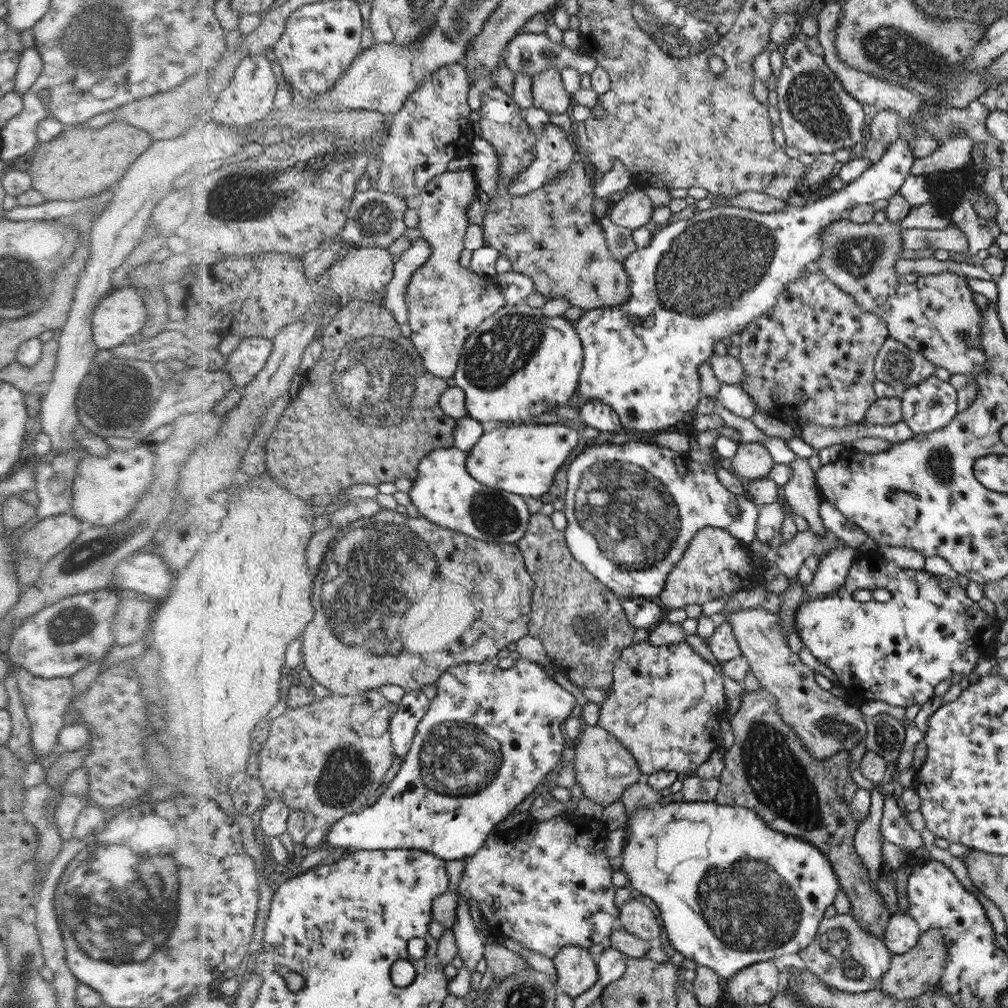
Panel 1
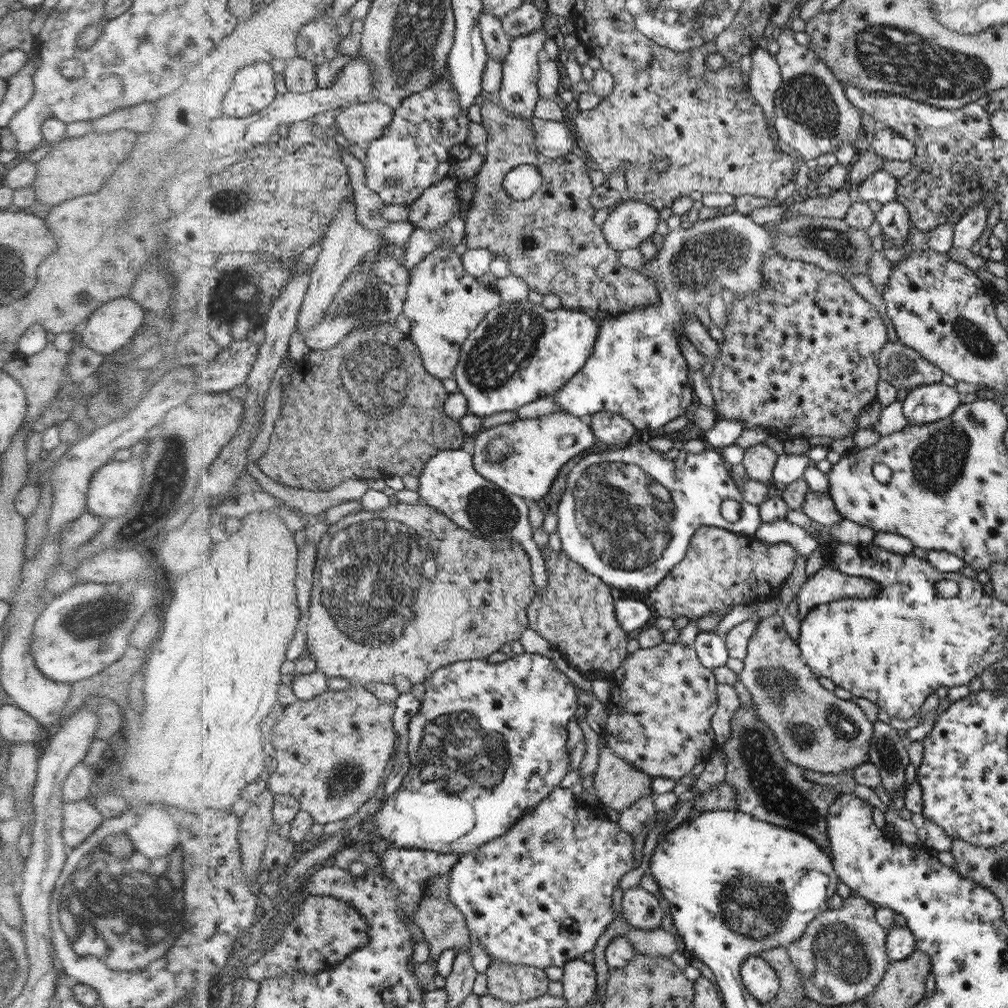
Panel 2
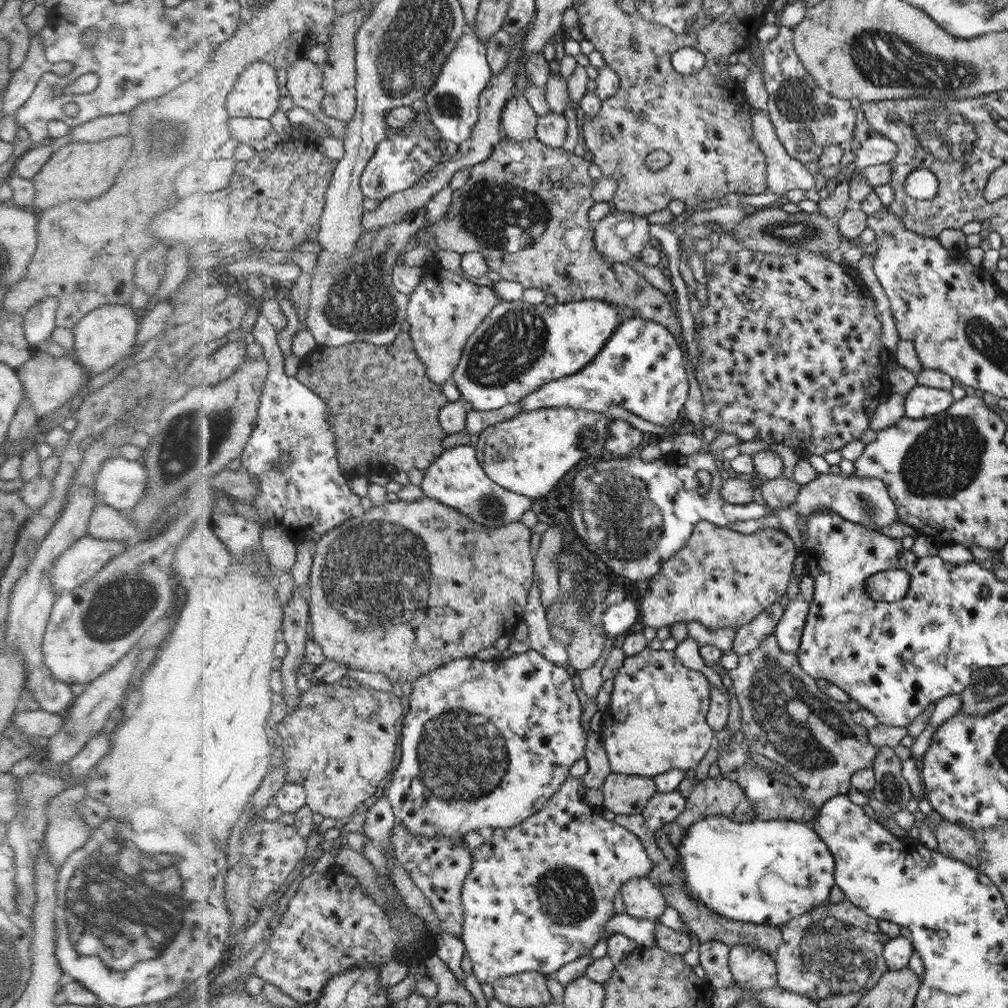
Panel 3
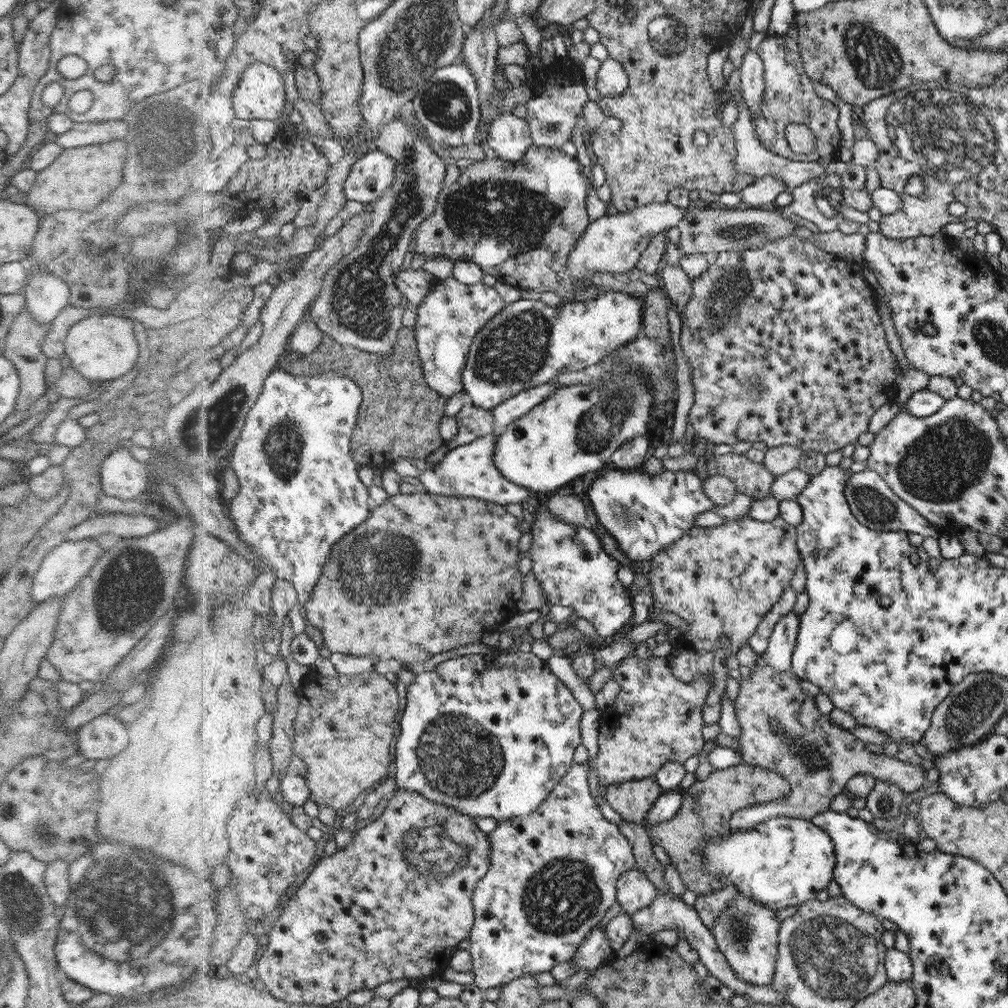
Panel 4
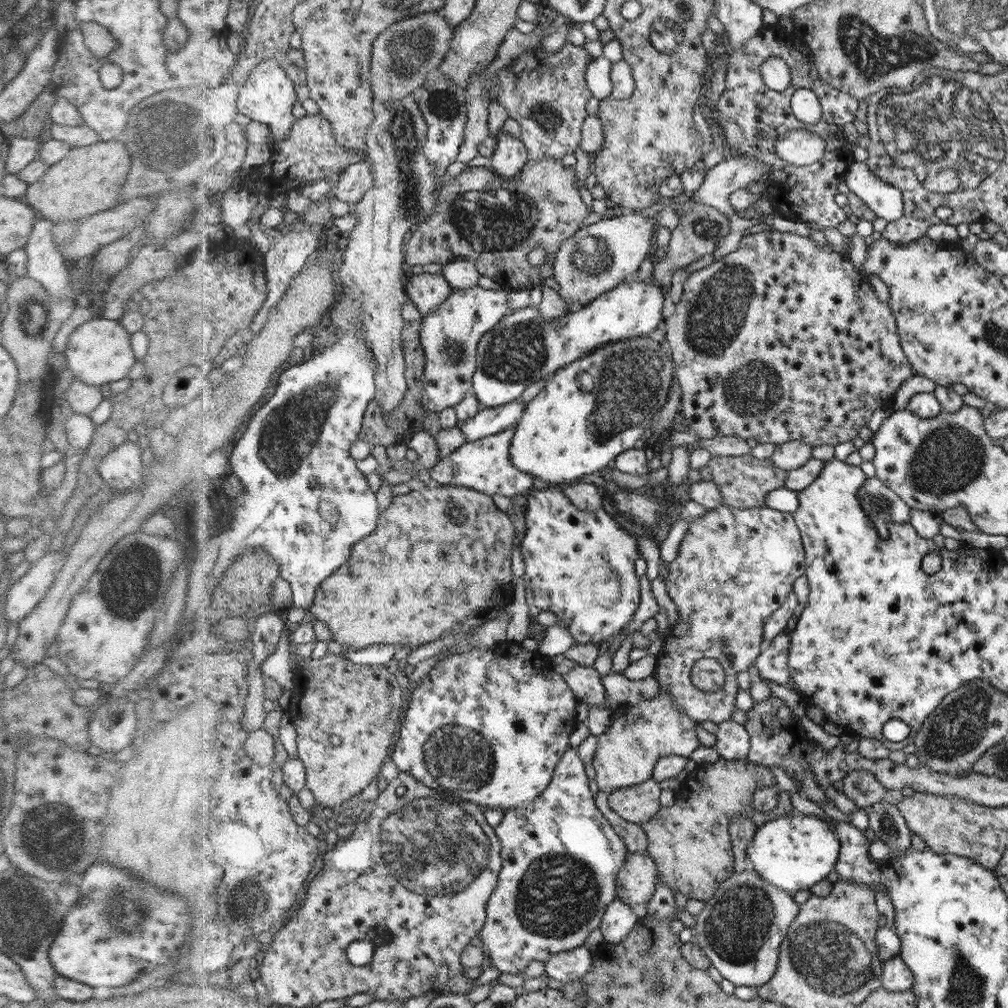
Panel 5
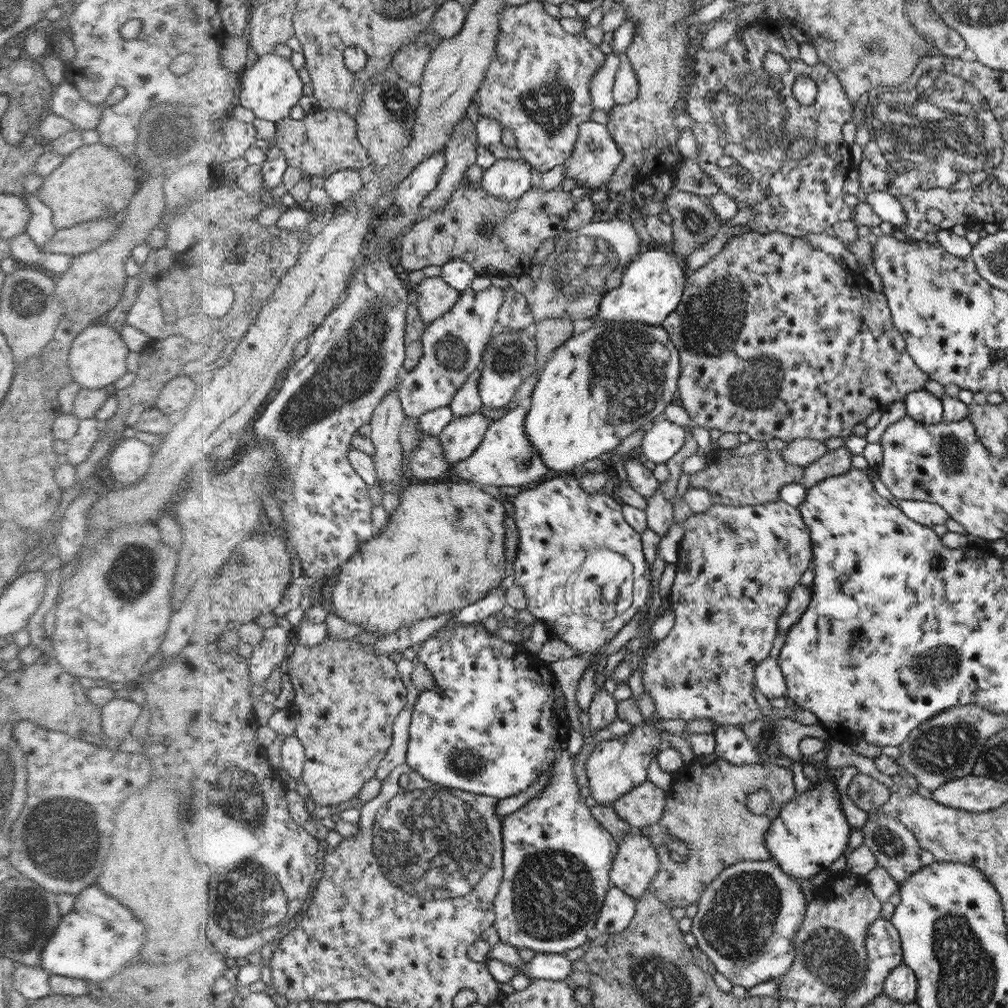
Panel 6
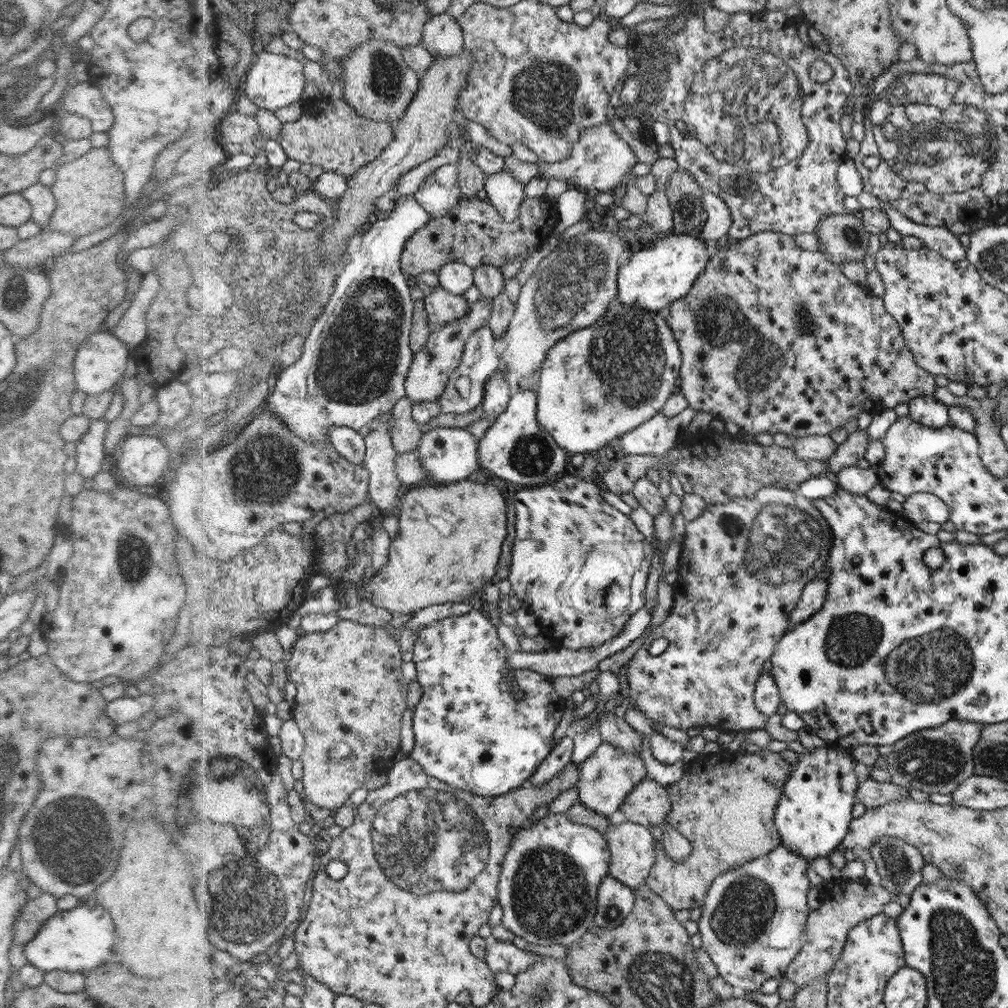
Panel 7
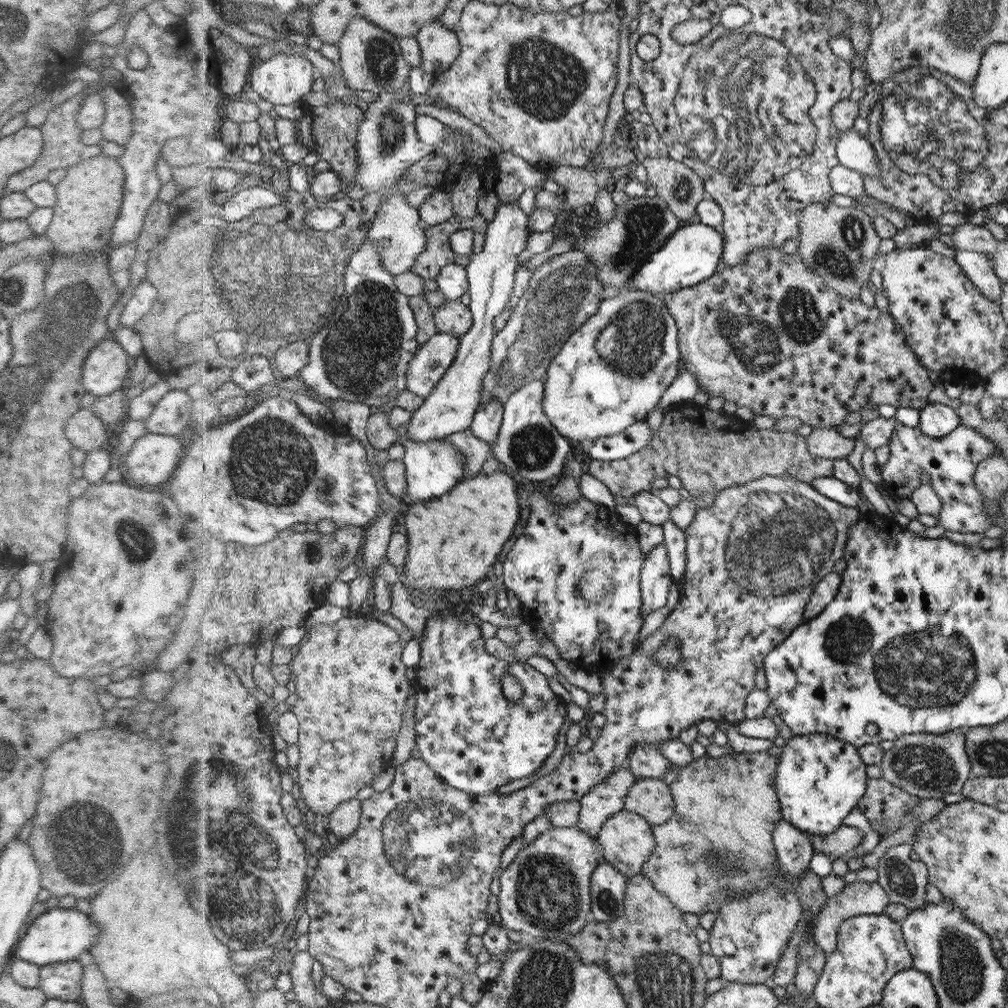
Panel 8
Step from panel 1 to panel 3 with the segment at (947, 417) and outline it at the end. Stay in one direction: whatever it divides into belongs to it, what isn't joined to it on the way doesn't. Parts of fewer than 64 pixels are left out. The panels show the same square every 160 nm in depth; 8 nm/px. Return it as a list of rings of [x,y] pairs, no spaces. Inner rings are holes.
[[[916,385],[905,395],[905,416],[924,418],[944,412],[955,401],[949,390]]]

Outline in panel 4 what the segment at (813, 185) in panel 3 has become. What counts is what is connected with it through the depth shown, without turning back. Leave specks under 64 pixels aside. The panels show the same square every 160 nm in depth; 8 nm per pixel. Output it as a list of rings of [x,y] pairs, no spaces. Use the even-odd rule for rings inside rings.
[[[746,51],[741,70],[740,90],[744,102],[748,105],[751,120],[755,120],[763,105],[765,80],[763,77],[763,60],[757,52]],[[772,175],[764,176],[761,180],[756,180],[754,184],[749,185],[744,191],[737,193],[741,196],[741,207],[776,207],[776,198],[782,192],[790,191],[782,180],[772,178]]]

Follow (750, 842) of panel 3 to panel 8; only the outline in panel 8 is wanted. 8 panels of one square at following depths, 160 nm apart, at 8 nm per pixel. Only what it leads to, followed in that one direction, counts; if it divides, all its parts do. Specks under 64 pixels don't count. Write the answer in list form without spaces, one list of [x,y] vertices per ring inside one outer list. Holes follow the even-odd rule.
[[[814,732],[795,735],[786,741],[786,745],[782,747],[780,761],[777,763],[776,789],[781,801],[781,818],[788,820],[810,837],[812,834],[826,836],[837,832],[843,826],[844,818],[858,807],[857,804],[861,802],[862,795],[866,792],[867,764],[861,759],[856,746],[829,734]]]

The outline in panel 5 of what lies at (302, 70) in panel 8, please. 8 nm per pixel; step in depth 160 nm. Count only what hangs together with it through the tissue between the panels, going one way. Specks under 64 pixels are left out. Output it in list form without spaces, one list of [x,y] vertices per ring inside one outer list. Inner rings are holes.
[[[265,60],[259,64],[247,79],[247,83],[241,88],[239,95],[239,111],[251,120],[267,124],[274,132],[277,141],[290,136],[293,126],[297,123],[294,116],[294,106],[298,102],[298,84],[277,60]]]

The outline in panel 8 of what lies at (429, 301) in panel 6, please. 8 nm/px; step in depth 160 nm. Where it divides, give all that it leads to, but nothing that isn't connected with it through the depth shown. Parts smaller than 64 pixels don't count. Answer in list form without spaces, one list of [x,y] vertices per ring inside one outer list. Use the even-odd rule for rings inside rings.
[[[447,300],[437,308],[435,317],[440,333],[447,332],[459,338],[470,330],[473,323],[468,306],[464,306],[459,300]]]

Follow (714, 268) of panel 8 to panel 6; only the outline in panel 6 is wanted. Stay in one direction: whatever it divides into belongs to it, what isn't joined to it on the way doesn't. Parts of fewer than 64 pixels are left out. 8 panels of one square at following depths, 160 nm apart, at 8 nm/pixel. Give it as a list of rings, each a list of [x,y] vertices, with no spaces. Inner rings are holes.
[[[660,249],[643,250],[642,254],[635,256],[633,262],[627,266],[620,287],[608,292],[601,302],[601,310],[592,318],[599,322],[640,322],[650,326],[661,325],[670,314],[677,311],[678,304],[682,301],[685,292],[684,269],[686,258],[681,258],[675,252],[665,252]]]

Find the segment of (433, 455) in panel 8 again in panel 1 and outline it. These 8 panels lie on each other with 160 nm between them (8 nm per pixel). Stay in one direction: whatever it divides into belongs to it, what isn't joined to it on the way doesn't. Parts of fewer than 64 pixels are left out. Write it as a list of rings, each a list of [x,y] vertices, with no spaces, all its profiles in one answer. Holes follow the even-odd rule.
[[[924,109],[922,112],[914,113],[911,116],[911,121],[907,123],[901,122],[901,135],[886,149],[886,154],[878,162],[872,164],[862,177],[858,177],[853,182],[845,184],[841,190],[830,191],[821,200],[808,202],[806,206],[800,206],[800,208],[788,205],[786,208],[773,213],[757,213],[746,210],[746,208],[714,206],[709,211],[695,212],[693,218],[680,220],[680,222],[674,222],[670,226],[666,226],[658,234],[653,234],[652,239],[650,239],[645,248],[637,248],[634,252],[631,252],[630,256],[626,257],[626,260],[622,262],[628,273],[629,280],[631,280],[629,286],[630,300],[626,304],[616,307],[585,309],[583,315],[576,322],[578,336],[581,337],[581,343],[584,345],[584,366],[581,372],[581,383],[578,385],[578,390],[580,390],[580,395],[577,396],[578,400],[582,400],[584,403],[590,399],[601,400],[620,414],[622,428],[634,428],[634,430],[639,430],[643,433],[655,429],[665,429],[679,423],[686,413],[690,412],[692,408],[696,409],[696,406],[698,406],[701,385],[699,366],[706,363],[710,356],[714,355],[714,342],[730,338],[732,334],[741,332],[749,322],[753,322],[755,318],[759,318],[759,316],[767,314],[771,309],[774,309],[774,305],[777,304],[777,300],[780,299],[787,284],[791,284],[791,282],[795,282],[800,276],[803,276],[805,270],[812,269],[814,271],[816,269],[819,258],[825,252],[825,244],[820,240],[822,231],[826,231],[836,221],[848,218],[854,207],[864,204],[872,205],[879,200],[889,201],[894,194],[899,193],[899,189],[904,184],[915,160],[909,142],[923,135],[925,127],[925,124],[923,126],[923,116],[927,116],[927,114],[929,112]]]

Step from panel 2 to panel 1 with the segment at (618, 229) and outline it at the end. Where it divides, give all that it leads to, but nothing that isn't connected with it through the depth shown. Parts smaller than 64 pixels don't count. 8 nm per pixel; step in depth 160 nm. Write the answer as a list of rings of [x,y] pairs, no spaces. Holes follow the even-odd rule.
[[[640,187],[611,206],[608,216],[617,226],[628,228],[631,232],[644,227],[652,220],[654,205]]]

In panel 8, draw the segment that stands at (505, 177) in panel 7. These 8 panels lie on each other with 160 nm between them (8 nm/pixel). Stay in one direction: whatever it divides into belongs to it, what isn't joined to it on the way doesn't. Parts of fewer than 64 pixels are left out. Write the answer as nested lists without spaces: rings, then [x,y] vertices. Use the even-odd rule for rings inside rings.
[[[500,203],[495,211],[494,220],[489,222],[485,230],[485,240],[483,249],[476,254],[469,255],[469,263],[465,266],[467,279],[469,282],[470,305],[469,310],[473,316],[473,323],[468,332],[460,337],[460,350],[453,360],[452,366],[446,371],[446,376],[437,386],[437,390],[427,397],[427,401],[421,405],[419,410],[413,412],[412,422],[409,422],[409,435],[406,441],[410,442],[432,442],[432,440],[446,439],[451,434],[462,432],[471,426],[474,415],[479,409],[483,380],[491,365],[491,344],[495,332],[493,329],[494,319],[504,311],[509,302],[510,295],[514,288],[514,273],[516,272],[517,256],[524,250],[526,242],[531,235],[529,231],[527,214],[518,207],[518,204]]]

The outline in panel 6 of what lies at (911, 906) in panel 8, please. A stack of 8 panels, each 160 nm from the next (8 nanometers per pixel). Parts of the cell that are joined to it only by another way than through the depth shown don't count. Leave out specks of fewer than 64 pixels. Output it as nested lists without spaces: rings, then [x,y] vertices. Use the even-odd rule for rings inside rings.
[[[879,809],[871,811],[863,825],[863,833],[865,836],[863,844],[868,846],[876,856],[877,866],[885,868],[898,884],[903,884],[910,875],[923,866],[920,858],[921,848],[917,838],[899,821],[898,817],[887,815]]]

